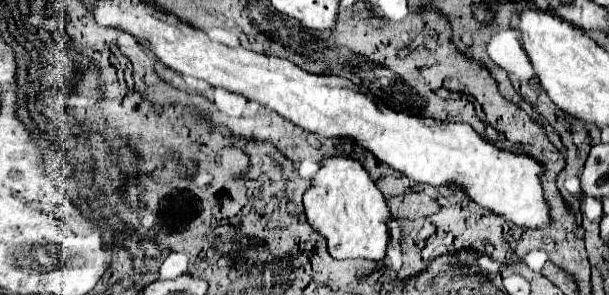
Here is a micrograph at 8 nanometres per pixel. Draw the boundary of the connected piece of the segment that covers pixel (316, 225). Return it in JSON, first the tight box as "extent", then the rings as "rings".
{"extent":[304,157,392,261],"rings":[[[328,157],[328,159],[324,159],[322,165],[320,165],[320,171],[316,175],[314,185],[304,195],[304,209],[306,209],[306,219],[308,219],[310,227],[326,239],[328,253],[334,259],[382,261],[386,257],[388,243],[390,243],[388,221],[390,221],[392,213],[386,205],[384,195],[374,185],[370,175],[364,171],[360,161],[354,161],[354,159],[348,159],[348,157]]]}

